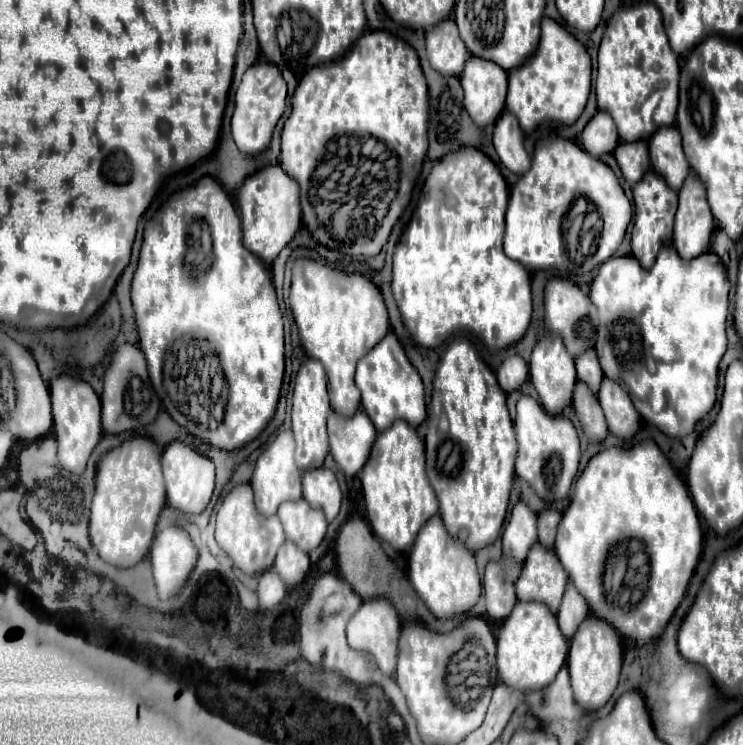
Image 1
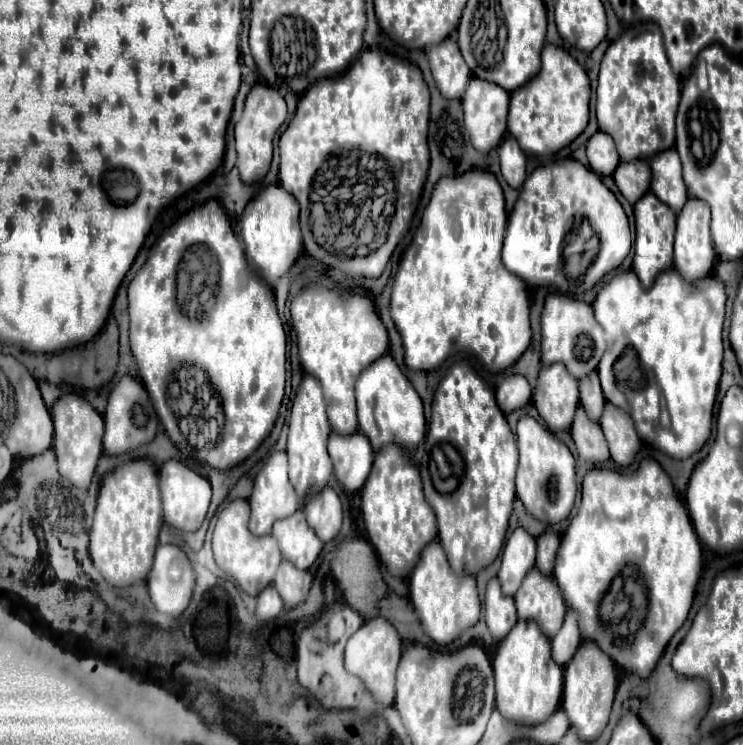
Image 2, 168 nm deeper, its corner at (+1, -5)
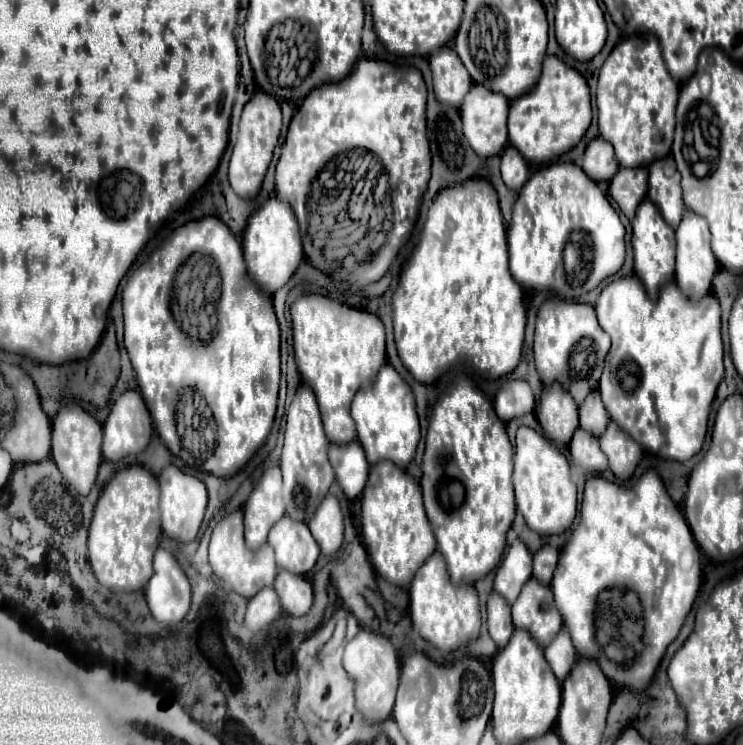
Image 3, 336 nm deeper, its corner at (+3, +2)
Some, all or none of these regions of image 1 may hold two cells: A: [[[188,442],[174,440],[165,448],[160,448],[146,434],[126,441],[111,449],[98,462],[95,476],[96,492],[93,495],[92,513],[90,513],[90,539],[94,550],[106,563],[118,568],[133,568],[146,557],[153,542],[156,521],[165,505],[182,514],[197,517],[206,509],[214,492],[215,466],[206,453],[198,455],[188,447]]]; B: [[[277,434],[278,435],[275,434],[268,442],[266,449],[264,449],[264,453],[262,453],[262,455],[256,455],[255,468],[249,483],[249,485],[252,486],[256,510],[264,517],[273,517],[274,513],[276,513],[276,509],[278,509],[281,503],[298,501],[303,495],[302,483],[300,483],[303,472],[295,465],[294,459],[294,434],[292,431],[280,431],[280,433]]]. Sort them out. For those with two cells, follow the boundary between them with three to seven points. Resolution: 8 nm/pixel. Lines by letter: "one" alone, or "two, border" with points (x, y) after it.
A: two, border (163, 448), (160, 454), (160, 470), (164, 481), (167, 504)
B: one

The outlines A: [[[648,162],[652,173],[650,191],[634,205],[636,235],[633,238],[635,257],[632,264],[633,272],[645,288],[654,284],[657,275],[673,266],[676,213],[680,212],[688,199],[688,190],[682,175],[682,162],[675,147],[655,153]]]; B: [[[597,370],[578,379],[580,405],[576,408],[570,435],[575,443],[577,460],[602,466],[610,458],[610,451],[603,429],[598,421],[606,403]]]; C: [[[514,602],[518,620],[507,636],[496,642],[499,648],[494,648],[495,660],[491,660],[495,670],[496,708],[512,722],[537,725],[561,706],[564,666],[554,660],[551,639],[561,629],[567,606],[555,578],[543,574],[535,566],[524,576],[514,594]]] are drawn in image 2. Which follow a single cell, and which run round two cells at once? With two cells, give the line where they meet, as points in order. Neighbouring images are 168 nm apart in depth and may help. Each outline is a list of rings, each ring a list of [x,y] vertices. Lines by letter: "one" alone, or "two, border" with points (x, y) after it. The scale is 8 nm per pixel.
A: two, border (649, 191), (652, 191), (675, 213)
B: two, border (580, 405), (584, 407), (589, 417), (597, 422)
C: two, border (518, 619), (532, 619), (550, 639)

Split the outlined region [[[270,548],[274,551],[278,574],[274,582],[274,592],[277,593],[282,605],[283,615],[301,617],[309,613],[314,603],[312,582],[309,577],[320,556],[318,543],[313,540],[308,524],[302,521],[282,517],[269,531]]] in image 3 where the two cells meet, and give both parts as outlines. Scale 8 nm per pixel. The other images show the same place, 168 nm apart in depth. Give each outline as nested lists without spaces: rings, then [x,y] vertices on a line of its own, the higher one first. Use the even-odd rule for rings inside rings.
[[[282,517],[269,531],[269,539],[278,570],[293,576],[311,575],[321,556],[308,524]]]
[[[278,570],[274,592],[280,599],[283,615],[301,617],[312,609],[314,594],[309,575],[293,576],[293,573]]]

